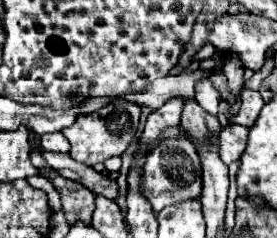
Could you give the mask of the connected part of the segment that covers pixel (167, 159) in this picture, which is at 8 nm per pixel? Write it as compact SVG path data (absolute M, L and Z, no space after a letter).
M186 137L178 139L166 139L162 141L146 159L144 163L144 179L142 179L142 191L150 199L154 211L164 209L166 205L184 201L188 197L198 197L202 191L202 179L200 179L200 161L196 155L194 141Z

